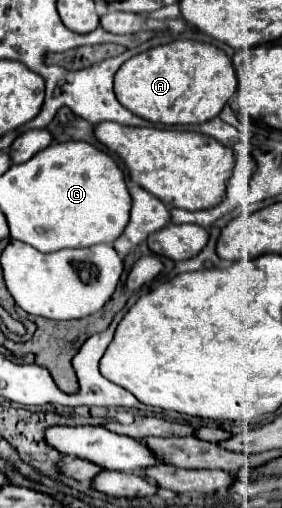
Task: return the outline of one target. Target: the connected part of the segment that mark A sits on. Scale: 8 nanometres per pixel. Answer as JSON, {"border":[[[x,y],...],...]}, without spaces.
{"border":[[[175,39],[125,61],[115,73],[119,103],[141,119],[163,125],[197,125],[219,115],[237,91],[237,75],[231,59],[215,45]]]}

